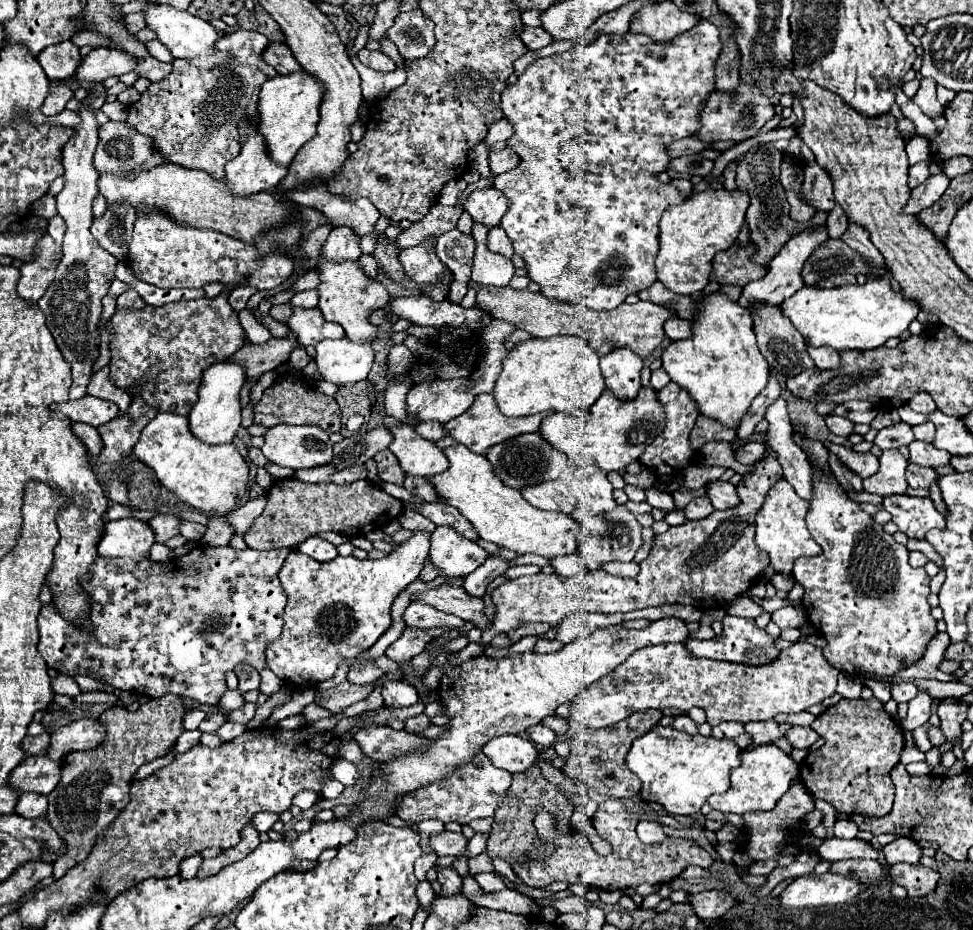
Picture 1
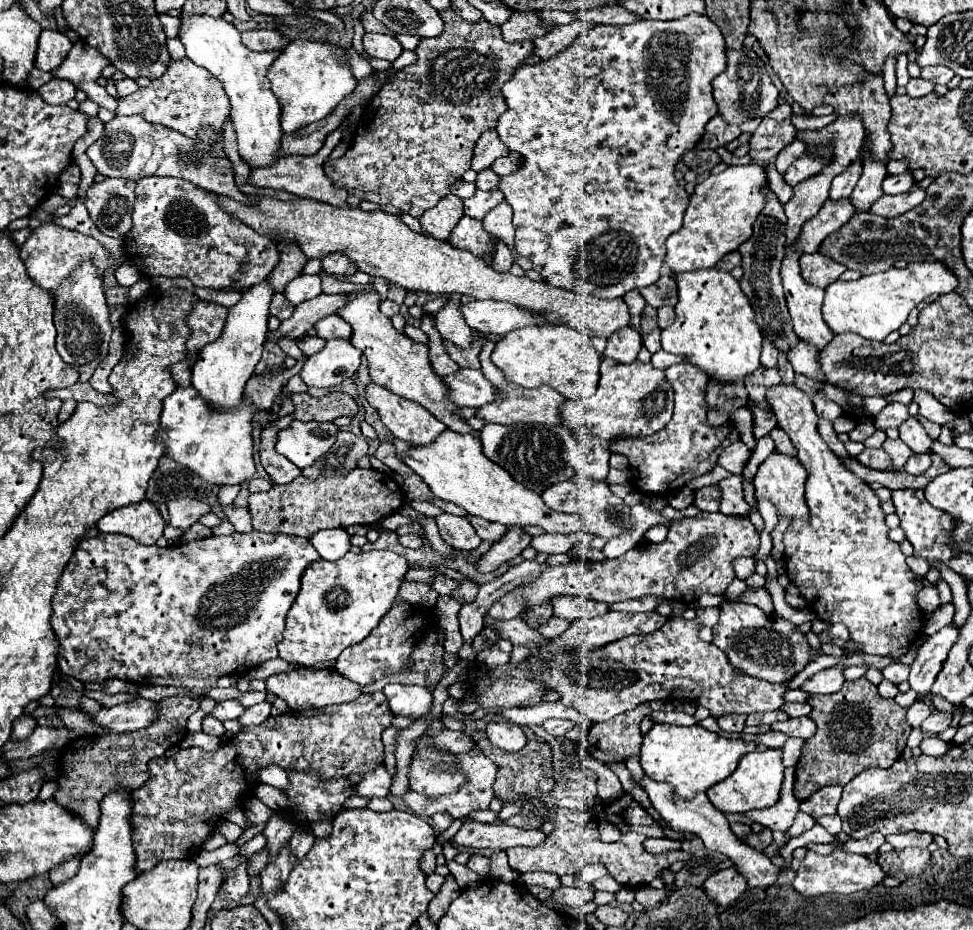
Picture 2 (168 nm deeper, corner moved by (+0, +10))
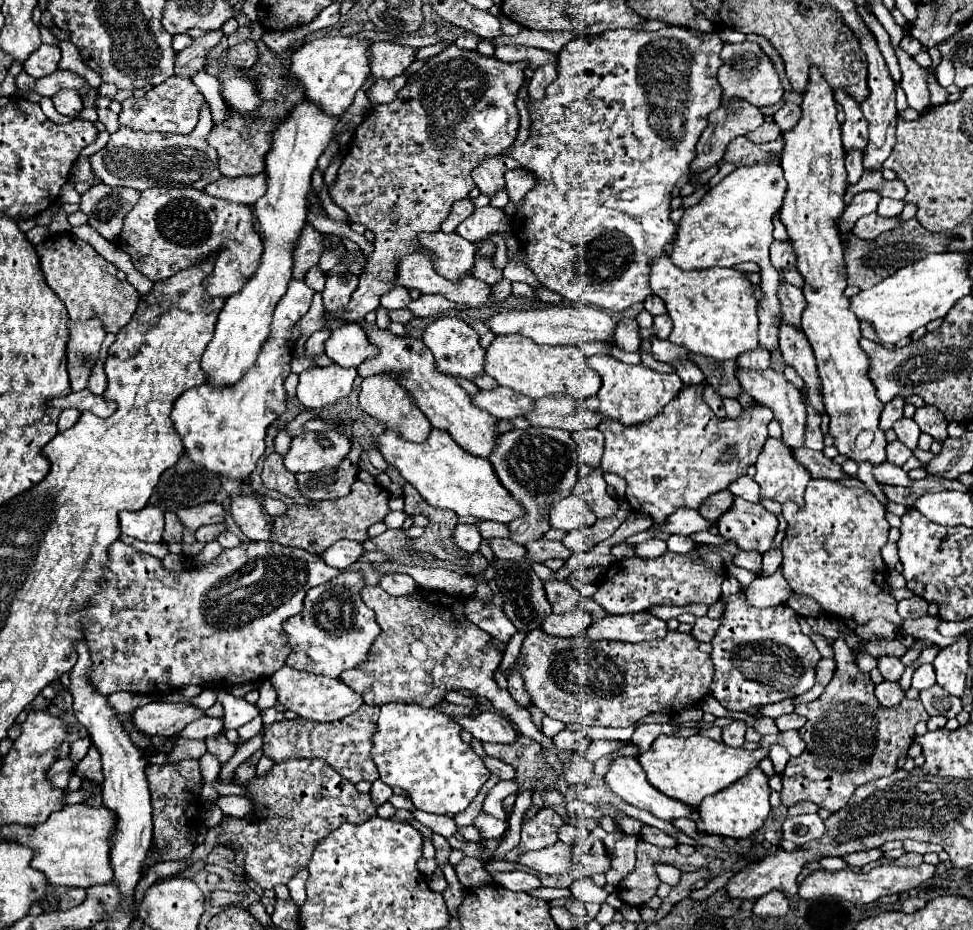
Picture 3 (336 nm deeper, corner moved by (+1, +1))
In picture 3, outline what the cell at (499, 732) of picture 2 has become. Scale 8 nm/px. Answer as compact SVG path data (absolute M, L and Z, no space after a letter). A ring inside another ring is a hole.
M481 711L479 715L459 715L453 717L465 731L469 731L475 739L481 743L491 741L491 743L513 743L517 739L517 731L501 715L499 711Z

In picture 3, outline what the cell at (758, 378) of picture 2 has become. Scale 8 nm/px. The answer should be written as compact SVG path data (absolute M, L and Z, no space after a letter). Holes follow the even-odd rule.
M761 345L753 351L745 351L745 355L741 355L741 359L737 359L737 365L745 367L745 369L767 369L769 367L769 351Z

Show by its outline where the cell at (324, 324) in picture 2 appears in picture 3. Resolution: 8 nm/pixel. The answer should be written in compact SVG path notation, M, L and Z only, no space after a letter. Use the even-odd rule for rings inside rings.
M353 323L331 333L325 343L325 353L341 367L359 367L377 355L377 347L369 343L365 329Z

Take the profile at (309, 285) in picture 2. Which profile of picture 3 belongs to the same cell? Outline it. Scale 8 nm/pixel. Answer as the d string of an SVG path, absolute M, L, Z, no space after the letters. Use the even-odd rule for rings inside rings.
M289 281L287 293L275 307L269 339L261 345L257 363L241 377L237 387L209 387L199 385L185 391L173 407L171 419L183 439L185 453L205 469L243 481L255 469L259 457L265 453L267 427L287 411L287 391L283 387L291 373L293 351L289 347L293 325L309 311L315 291L305 281Z

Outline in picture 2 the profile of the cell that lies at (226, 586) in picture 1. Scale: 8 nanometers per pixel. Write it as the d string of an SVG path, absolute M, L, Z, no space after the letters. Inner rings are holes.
M234 532L230 536L208 536L202 540L192 540L186 544L178 544L178 546L166 546L166 548L158 548L156 544L152 546L142 546L138 542L134 542L128 536L120 536L120 534L98 534L90 540L82 540L74 552L74 556L70 558L66 570L62 572L60 580L58 580L58 588L56 594L52 598L52 630L54 630L54 640L60 646L58 652L58 668L62 674L72 676L80 682L102 682L108 678L120 678L126 682L138 682L138 684L152 684L152 686L176 686L176 688L188 688L192 694L196 696L204 696L206 690L214 688L216 682L224 676L224 674L232 674L232 676L240 676L256 666L260 666L262 662L270 660L270 658L278 658L278 650L276 644L282 640L282 630L284 630L284 618L300 590L300 576L304 572L304 568L318 560L320 556L316 554L314 546L310 544L308 538L300 538L300 536L290 536L290 534L264 534L264 532L248 532L248 534L240 534ZM254 564L262 564L260 570L254 570Z

